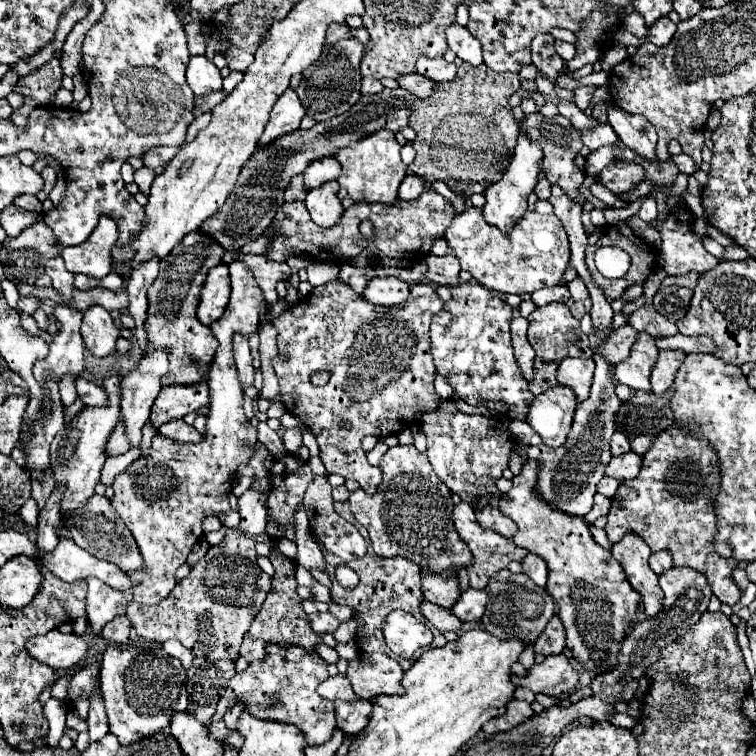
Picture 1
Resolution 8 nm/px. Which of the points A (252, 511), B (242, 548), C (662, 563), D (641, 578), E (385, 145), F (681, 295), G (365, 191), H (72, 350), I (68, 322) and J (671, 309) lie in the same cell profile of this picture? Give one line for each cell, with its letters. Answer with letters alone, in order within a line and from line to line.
A
B
C
D
E G
F J
H I

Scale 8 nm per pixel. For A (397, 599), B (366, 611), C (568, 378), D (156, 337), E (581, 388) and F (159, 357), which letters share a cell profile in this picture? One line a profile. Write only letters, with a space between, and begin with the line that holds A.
A B
C E
D
F

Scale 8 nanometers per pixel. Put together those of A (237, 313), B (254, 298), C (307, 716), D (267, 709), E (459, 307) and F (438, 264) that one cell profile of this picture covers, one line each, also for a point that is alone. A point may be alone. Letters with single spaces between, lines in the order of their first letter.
A B
C D
E
F

